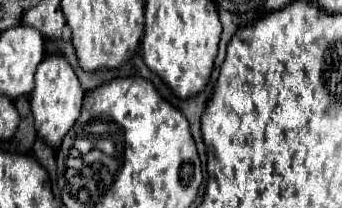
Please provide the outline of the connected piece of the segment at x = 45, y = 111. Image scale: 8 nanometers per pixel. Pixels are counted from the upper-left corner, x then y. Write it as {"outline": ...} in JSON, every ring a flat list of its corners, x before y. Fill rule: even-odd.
{"outline":[[47,55,35,73,35,89,31,93,31,111,35,117,35,129,37,135,53,149,57,149,67,135,67,131,73,127,81,113,83,105,83,87,71,69,69,61,63,55]]}

